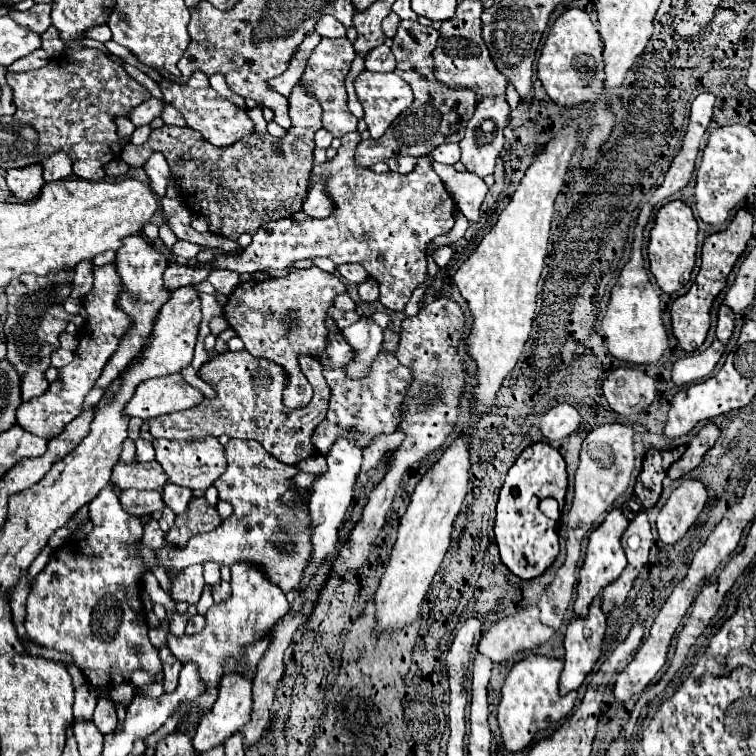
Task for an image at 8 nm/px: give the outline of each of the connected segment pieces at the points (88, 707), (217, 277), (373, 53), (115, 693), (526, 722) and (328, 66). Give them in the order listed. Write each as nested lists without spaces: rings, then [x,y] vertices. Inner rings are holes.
[[[85,683],[75,689],[74,718],[76,720],[90,720],[97,704],[98,696],[93,686]]]
[[[208,270],[208,282],[222,294],[230,294],[240,282],[240,272],[234,270]]]
[[[380,44],[366,54],[366,70],[370,72],[392,72],[394,66],[394,56],[386,44]]]
[[[124,682],[112,689],[110,697],[113,701],[120,703],[127,708],[134,697],[133,689],[134,686],[130,682]]]
[[[530,654],[512,664],[500,690],[500,704],[498,704],[498,724],[502,730],[502,742],[506,750],[510,752],[524,750],[538,730],[546,728],[550,722],[564,718],[572,710],[576,692],[568,692],[566,696],[560,694],[558,690],[560,672],[562,672],[562,660],[540,654]]]
[[[322,38],[320,44],[314,48],[312,56],[308,58],[308,66],[300,78],[308,86],[308,90],[320,100],[324,108],[324,128],[332,132],[334,138],[342,138],[348,132],[356,132],[356,116],[348,110],[346,106],[346,88],[344,88],[344,78],[350,70],[350,64],[354,60],[354,48],[348,42],[348,38]]]

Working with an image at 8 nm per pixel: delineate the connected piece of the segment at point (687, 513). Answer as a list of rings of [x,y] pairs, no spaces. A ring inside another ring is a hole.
[[[684,480],[678,488],[674,488],[664,508],[658,512],[656,528],[660,540],[664,544],[678,542],[696,522],[706,504],[706,498],[706,486],[700,480]]]

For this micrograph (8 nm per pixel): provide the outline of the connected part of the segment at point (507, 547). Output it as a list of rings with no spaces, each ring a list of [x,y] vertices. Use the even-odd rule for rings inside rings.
[[[546,442],[530,444],[514,462],[514,466],[506,474],[506,482],[500,490],[498,500],[498,516],[494,522],[494,534],[496,544],[500,548],[500,558],[508,566],[512,574],[516,574],[522,580],[530,580],[540,576],[558,556],[558,522],[546,518],[538,510],[538,502],[542,498],[554,496],[560,502],[560,508],[564,506],[566,496],[566,464],[562,454],[552,448]]]

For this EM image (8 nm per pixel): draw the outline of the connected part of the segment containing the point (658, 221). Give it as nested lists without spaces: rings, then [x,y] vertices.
[[[672,200],[658,208],[654,226],[650,230],[648,260],[650,260],[650,272],[656,278],[656,284],[666,294],[678,292],[690,280],[690,274],[694,270],[694,260],[696,260],[696,232],[698,232],[698,224],[688,204],[680,200]]]

